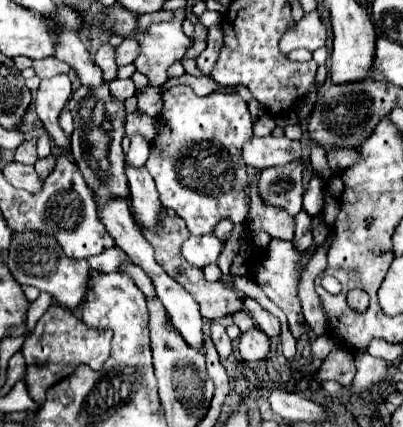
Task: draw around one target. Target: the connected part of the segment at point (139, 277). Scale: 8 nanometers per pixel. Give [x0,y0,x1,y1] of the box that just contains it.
[118,260,156,300]

